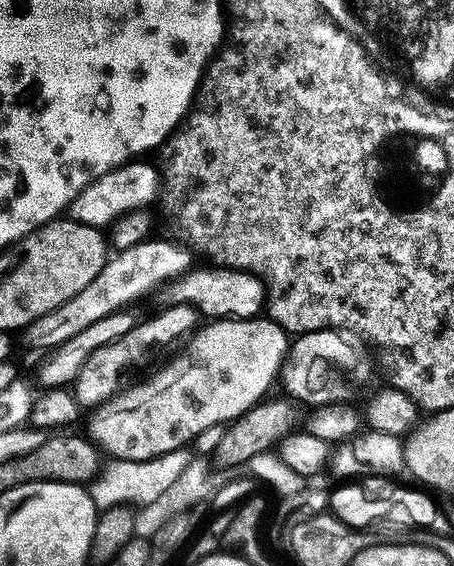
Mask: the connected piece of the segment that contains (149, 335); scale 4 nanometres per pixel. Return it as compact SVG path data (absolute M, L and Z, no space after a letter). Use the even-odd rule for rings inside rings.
M169 303L166 309L158 311L154 317L138 320L127 335L119 335L107 347L99 347L99 351L93 351L87 363L79 367L77 380L72 382L72 389L76 395L77 402L81 404L82 410L89 411L104 401L109 401L125 385L125 380L132 373L145 369L164 349L172 347L176 341L184 342L198 328L199 314L191 305L184 303Z

